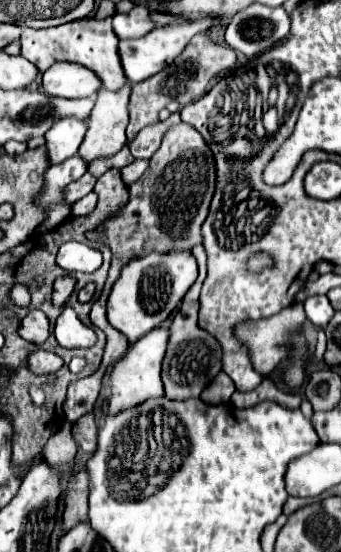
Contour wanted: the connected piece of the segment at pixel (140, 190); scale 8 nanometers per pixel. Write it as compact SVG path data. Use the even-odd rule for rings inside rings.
M180 123L178 127L172 127L170 131L166 131L162 145L152 155L150 167L148 167L146 175L140 179L140 183L130 185L130 203L126 205L126 209L122 209L118 213L118 219L106 221L100 233L88 235L88 239L106 241L106 245L112 249L114 257L112 257L112 267L110 267L110 275L104 285L104 291L98 297L98 301L94 301L92 311L90 311L90 321L106 333L106 349L104 349L102 365L94 375L70 383L66 401L62 405L66 419L78 421L76 423L78 425L78 429L76 429L78 431L76 433L78 445L91 445L90 447L82 447L84 453L94 453L98 445L98 427L94 423L94 415L88 415L88 413L92 413L94 403L98 399L102 377L108 371L108 367L112 367L116 361L120 361L128 351L128 339L118 329L114 329L106 319L108 295L110 295L114 283L118 281L120 271L134 257L136 259L144 257L150 251L158 251L158 253L192 251L194 245L200 245L202 243L200 227L208 217L214 191L216 191L214 155L210 151L210 147L206 145L204 137L194 127L190 127L188 123Z

